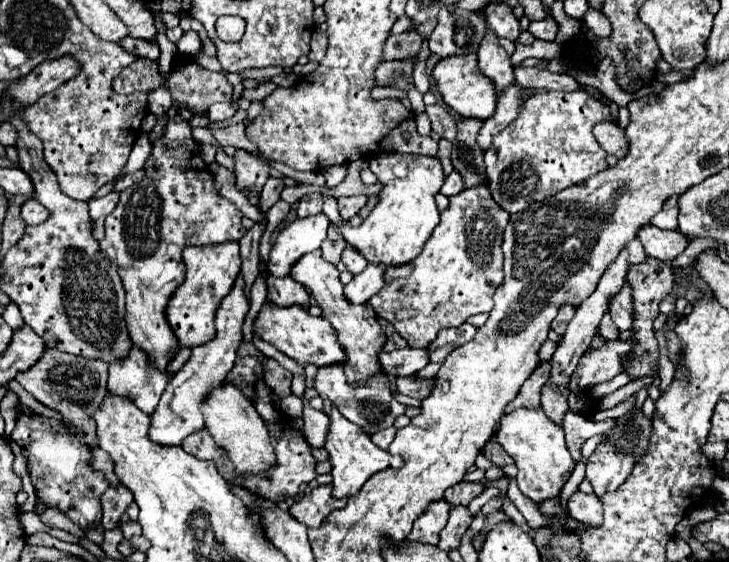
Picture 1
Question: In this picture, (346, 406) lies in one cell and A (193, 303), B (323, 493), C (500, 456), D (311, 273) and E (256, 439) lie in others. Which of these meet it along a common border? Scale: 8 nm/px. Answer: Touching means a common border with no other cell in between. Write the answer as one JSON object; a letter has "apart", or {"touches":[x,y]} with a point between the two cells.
{"A":"apart","B":"apart","C":"apart","D":{"touches":[360,385]},"E":"apart"}

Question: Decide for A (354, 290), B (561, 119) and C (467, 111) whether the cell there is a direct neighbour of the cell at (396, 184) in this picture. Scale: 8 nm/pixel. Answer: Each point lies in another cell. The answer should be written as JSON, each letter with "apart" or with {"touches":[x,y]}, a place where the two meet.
{"A":{"touches":[378,264]},"B":"apart","C":"apart"}

